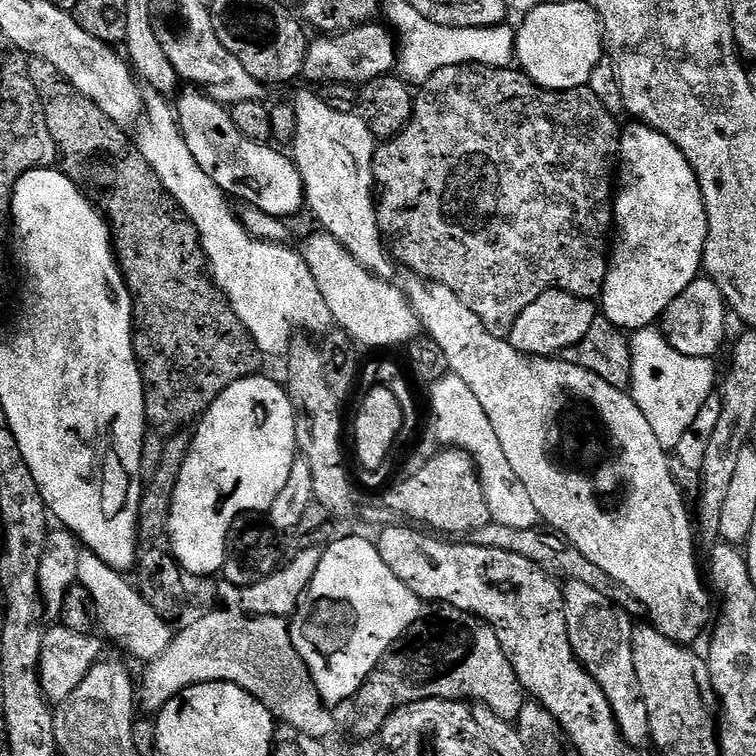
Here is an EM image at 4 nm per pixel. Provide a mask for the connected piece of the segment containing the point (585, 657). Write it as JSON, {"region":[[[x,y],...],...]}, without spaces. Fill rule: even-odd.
{"region":[[[569,580],[563,585],[562,591],[570,646],[578,662],[591,674],[594,682],[598,682],[602,694],[606,694],[625,741],[632,746],[643,740],[647,741],[649,734],[646,702],[642,698],[638,670],[634,670],[633,621],[610,598],[602,598],[602,594],[596,593],[583,582]]]}

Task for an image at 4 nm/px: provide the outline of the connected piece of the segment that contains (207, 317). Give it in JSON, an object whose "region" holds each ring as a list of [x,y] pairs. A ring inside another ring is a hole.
{"region":[[[35,58],[29,59],[28,73],[30,74],[30,82],[34,82],[34,90],[38,90],[38,98],[42,102],[42,110],[46,118],[46,126],[56,143],[59,167],[78,185],[81,192],[92,201],[100,215],[108,222],[108,230],[112,234],[112,250],[116,253],[116,262],[120,266],[120,273],[124,275],[128,293],[132,295],[130,309],[132,348],[136,351],[136,359],[140,365],[140,376],[144,379],[144,419],[147,427],[149,429],[157,428],[158,431],[164,432],[163,434],[175,434],[187,429],[189,427],[187,424],[190,423],[189,425],[191,425],[231,384],[247,376],[257,375],[261,371],[261,350],[254,342],[251,334],[244,329],[243,322],[232,313],[227,299],[222,295],[220,289],[216,287],[210,275],[208,258],[205,256],[204,248],[200,244],[200,235],[196,233],[196,227],[192,225],[192,221],[188,219],[187,214],[180,209],[176,199],[164,189],[163,182],[158,178],[156,171],[146,162],[146,158],[140,152],[139,147],[133,141],[132,144],[128,141],[128,136],[124,133],[127,131],[121,125],[115,124],[106,114],[102,114],[100,107],[90,98],[83,96],[74,85],[68,83],[56,67],[50,66],[50,62]]]}

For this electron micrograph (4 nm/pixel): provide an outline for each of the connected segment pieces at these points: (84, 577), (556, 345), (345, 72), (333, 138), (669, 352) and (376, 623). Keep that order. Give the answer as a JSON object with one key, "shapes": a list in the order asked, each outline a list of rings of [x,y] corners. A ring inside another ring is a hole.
{"shapes":[[[[91,554],[81,555],[77,581],[79,587],[87,590],[90,598],[94,598],[99,631],[108,640],[110,638],[114,643],[121,644],[130,655],[137,656],[138,659],[144,660],[143,662],[151,662],[166,654],[174,635],[174,628],[171,628],[173,625],[169,621],[156,613],[150,602],[142,598],[140,591],[124,580],[127,579],[106,562],[102,562],[102,558]]],[[[544,292],[534,298],[534,302],[530,302],[522,314],[518,314],[518,322],[514,322],[512,332],[506,339],[526,357],[552,358],[586,338],[586,330],[594,326],[597,315],[598,308],[592,300],[584,300],[569,292]]],[[[380,22],[363,24],[348,32],[324,34],[316,39],[308,45],[302,73],[303,79],[305,81],[308,79],[312,86],[322,84],[363,86],[374,78],[389,75],[398,64],[398,41],[395,35]]],[[[315,91],[291,97],[294,114],[298,114],[296,138],[290,145],[296,169],[304,180],[307,211],[316,215],[321,229],[335,238],[366,270],[378,277],[391,277],[394,261],[384,243],[376,221],[372,163],[378,141],[366,122],[356,112],[338,114],[330,110]]],[[[659,327],[641,328],[631,337],[632,346],[632,401],[646,414],[650,430],[666,450],[674,450],[689,430],[703,403],[714,393],[718,384],[716,368],[709,358],[690,358],[678,354]]],[[[344,536],[321,551],[318,570],[290,617],[294,650],[314,678],[325,704],[351,701],[378,666],[382,654],[411,624],[421,619],[422,601],[382,562],[375,543],[364,536]]]]}

